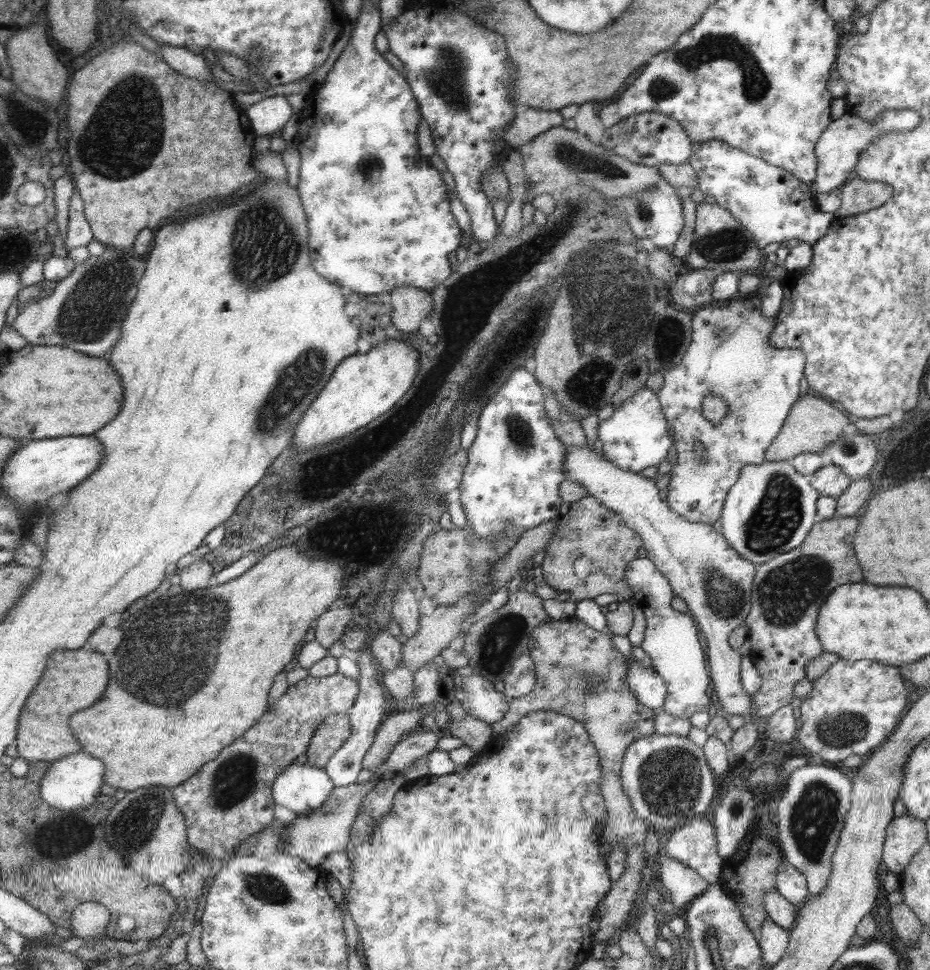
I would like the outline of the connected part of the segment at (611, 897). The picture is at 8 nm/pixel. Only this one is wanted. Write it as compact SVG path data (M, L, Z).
M570 618L565 621L547 619L531 631L529 637L529 656L534 664L535 681L533 689L509 701L507 715L502 721L490 726L491 741L510 733L518 721L528 713L536 711L554 711L581 724L590 742L597 751L602 769L601 790L606 802L605 821L602 822L601 838L608 843L623 842L625 849L625 868L621 876L611 881L609 892L603 897L602 913L599 915L595 941L614 941L619 934L631 903L638 900L643 891L648 864L643 850L643 842L647 826L635 814L627 798L621 781L622 761L626 749L638 738L653 735L655 710L642 706L635 699L626 682L629 673L629 662L626 655L620 652L613 640L605 631L593 630L579 619Z

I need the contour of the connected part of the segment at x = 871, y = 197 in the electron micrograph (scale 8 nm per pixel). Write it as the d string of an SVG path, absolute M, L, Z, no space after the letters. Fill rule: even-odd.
M855 177L846 181L837 191L840 198L838 210L832 213L835 218L854 218L860 213L878 208L885 204L893 193L885 183L869 182Z

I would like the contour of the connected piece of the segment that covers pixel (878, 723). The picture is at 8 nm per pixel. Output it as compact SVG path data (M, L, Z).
M838 658L819 679L812 682L812 690L808 698L799 706L801 728L797 738L809 756L817 755L823 761L841 762L847 757L865 757L865 752L871 750L889 734L893 732L903 708L907 706L907 692L901 680L901 673L895 666L884 665L870 660L851 661Z

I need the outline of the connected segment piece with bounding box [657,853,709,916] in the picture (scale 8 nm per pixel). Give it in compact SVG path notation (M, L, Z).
M658 853L657 863L659 864L659 880L669 892L673 906L671 916L682 914L690 901L709 887L709 884L697 872L681 864L681 861Z

